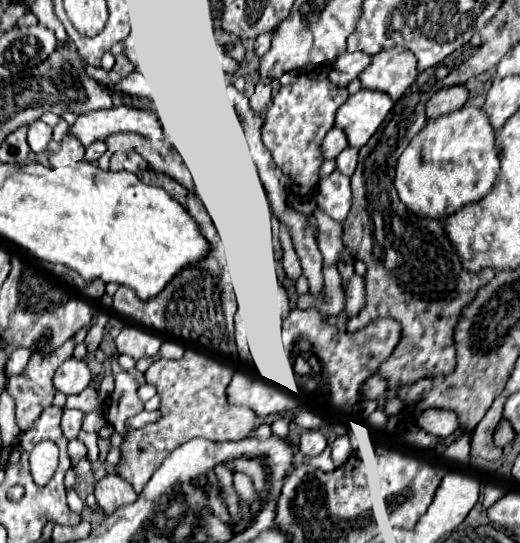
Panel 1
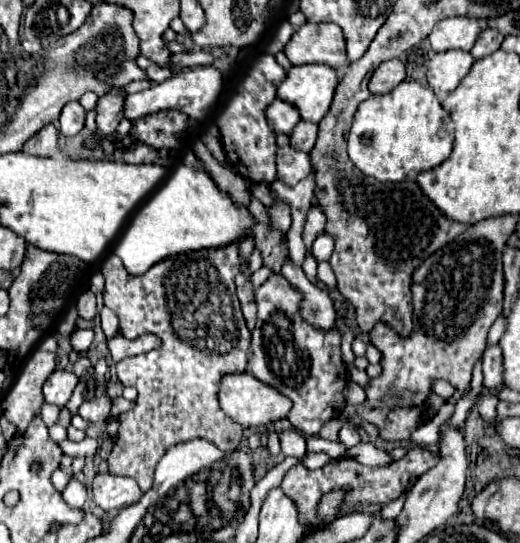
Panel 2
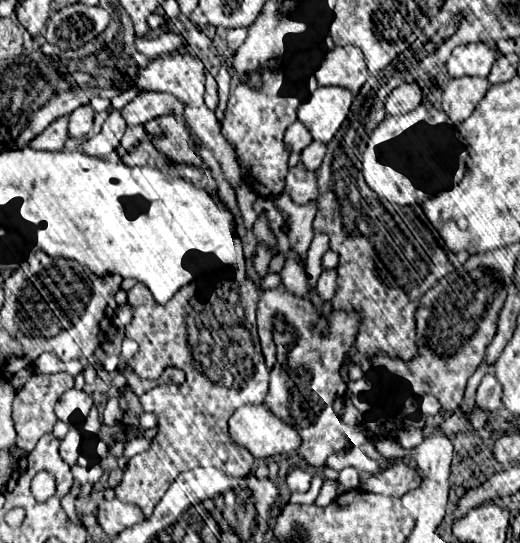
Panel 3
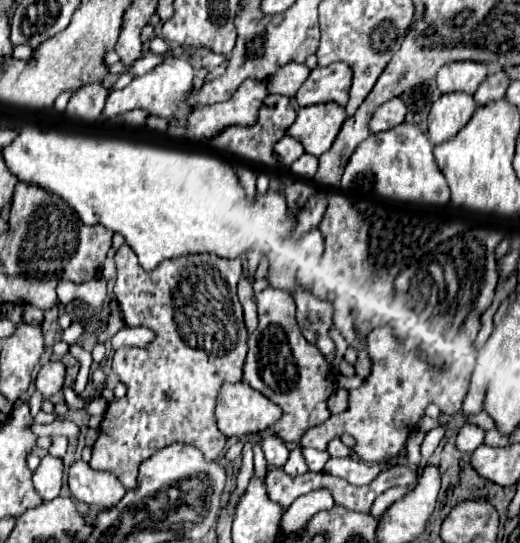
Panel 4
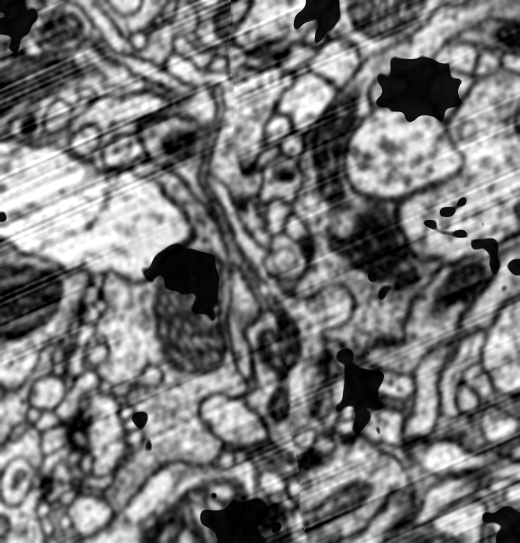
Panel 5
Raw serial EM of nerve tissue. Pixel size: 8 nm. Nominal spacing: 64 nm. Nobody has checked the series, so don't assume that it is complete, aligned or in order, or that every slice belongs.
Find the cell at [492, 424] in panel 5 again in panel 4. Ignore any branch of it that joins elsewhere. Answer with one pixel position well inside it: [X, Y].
[503, 467]

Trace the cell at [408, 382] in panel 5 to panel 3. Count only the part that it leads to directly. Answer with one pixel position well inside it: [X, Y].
[429, 406]

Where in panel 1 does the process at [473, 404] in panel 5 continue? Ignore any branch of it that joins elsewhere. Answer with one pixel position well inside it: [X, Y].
[503, 436]

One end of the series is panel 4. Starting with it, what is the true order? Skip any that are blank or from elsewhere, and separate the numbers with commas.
4, 2, 3, 1, 5

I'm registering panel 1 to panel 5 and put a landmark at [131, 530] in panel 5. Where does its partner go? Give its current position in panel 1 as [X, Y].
[153, 511]

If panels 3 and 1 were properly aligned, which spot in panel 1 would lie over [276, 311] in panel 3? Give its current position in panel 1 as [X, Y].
[298, 337]

